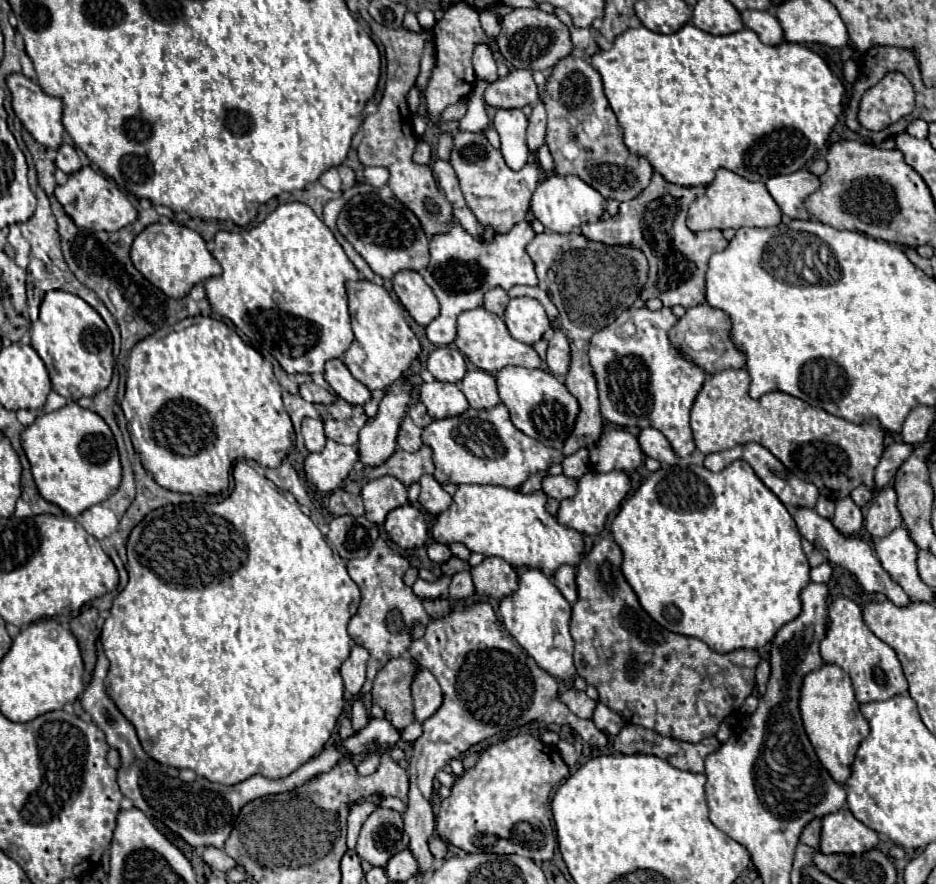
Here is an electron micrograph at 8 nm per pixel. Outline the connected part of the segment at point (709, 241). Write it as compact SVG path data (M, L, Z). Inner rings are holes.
M659 173L653 175L649 187L645 191L641 191L633 201L621 203L619 213L615 219L601 219L597 223L585 223L581 227L581 233L591 239L591 241L601 241L605 245L635 245L639 249L643 249L647 261L649 261L649 281L641 293L643 299L661 299L665 307L675 307L675 305L683 305L685 309L695 307L699 303L705 301L705 271L707 271L707 261L713 253L723 251L729 241L723 237L721 231L711 229L711 231L701 231L701 233L693 233L687 229L685 219L687 219L687 209L689 205L705 193L705 187L681 187L681 185L673 185L669 181L665 181Z

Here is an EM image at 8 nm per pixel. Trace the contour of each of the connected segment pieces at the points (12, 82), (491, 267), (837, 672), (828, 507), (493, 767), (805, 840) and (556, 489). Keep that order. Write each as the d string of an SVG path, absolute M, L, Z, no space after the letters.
M13 73L7 77L7 87L13 95L13 111L21 119L23 127L33 135L33 139L43 147L43 149L57 149L63 143L65 127L61 123L61 113L63 113L63 103L57 97L51 97L41 91L41 87L27 79L23 73Z
M457 219L451 221L451 227L443 233L435 233L429 241L431 261L423 271L425 283L433 289L441 305L441 315L427 325L427 337L435 345L451 345L457 337L457 317L463 311L483 305L483 297L489 289L501 287L509 291L515 285L537 285L534 263L527 255L525 247L535 237L535 231L529 221L513 225L509 233L495 235L491 241L477 239L459 225Z
M825 663L813 673L807 673L799 691L799 711L805 733L815 747L819 761L835 781L845 783L851 775L851 763L855 759L857 747L869 735L869 725L859 711L849 675L841 667L831 663Z
M819 497L815 511L817 511L821 517L831 519L831 517L833 517L833 511L835 511L835 503L833 503L833 501L829 501L827 497Z
M511 737L485 749L471 769L465 769L459 781L455 781L451 795L441 803L437 815L437 833L443 841L467 851L467 853L517 853L529 857L535 863L549 861L555 849L555 833L551 829L551 809L547 805L551 791L569 775L569 767L563 763L555 747L543 745L535 737Z
M813 819L813 821L803 829L801 843L817 849L817 847L819 847L819 837L821 837L821 821L819 821L819 819Z
M547 475L543 479L543 491L547 497L553 497L557 501L563 501L567 497L573 497L577 493L577 481L565 475Z

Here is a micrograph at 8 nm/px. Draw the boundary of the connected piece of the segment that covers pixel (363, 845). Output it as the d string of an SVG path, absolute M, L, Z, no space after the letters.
M375 809L359 835L357 855L373 867L385 867L387 861L409 845L403 831L403 819L393 809Z

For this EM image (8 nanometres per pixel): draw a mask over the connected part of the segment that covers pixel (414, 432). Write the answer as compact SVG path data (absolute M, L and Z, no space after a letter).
M405 415L403 423L401 423L397 443L399 443L399 447L401 447L401 449L411 451L411 453L415 453L415 451L423 445L423 441L421 441L421 427L413 425L413 421L411 421L411 417L409 417L409 415Z

